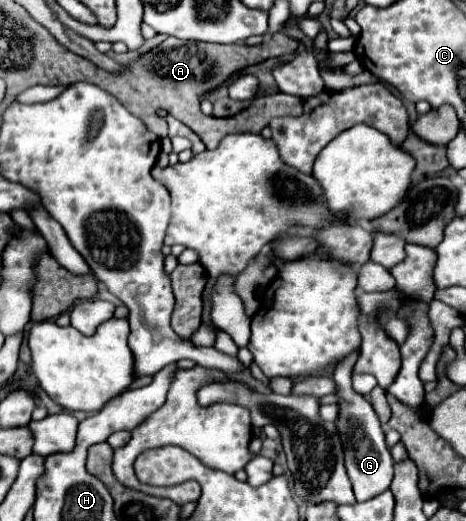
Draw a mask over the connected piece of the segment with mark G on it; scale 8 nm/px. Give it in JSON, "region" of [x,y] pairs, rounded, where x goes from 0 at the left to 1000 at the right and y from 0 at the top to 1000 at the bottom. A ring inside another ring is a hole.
{"region":[[[770,670],[758,674],[753,681],[745,681],[736,689],[736,697],[723,701],[723,712],[715,720],[727,750],[723,758],[732,762],[727,777],[732,777],[732,797],[723,804],[723,823],[727,835],[736,839],[736,858],[740,858],[740,893],[745,893],[745,908],[749,919],[758,927],[758,946],[766,962],[788,962],[813,946],[822,946],[826,939],[835,939],[839,923],[843,923],[843,881],[835,869],[835,858],[826,850],[826,831],[818,823],[813,800],[800,789],[796,774],[758,750],[753,743],[753,712],[758,701],[770,685]]]}

